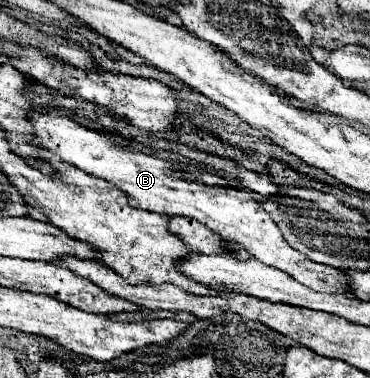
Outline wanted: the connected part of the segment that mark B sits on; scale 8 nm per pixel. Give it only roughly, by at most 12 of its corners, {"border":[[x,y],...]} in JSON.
{"border":[[70,116],[36,142],[142,210],[194,218],[316,292],[346,274],[290,248],[248,192],[178,178]]}

